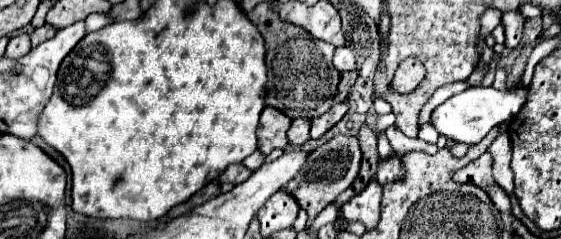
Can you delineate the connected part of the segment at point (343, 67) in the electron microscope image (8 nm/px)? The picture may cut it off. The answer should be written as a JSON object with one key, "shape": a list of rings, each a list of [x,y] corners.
{"shape":[[[342,46],[342,48],[336,48],[336,54],[334,54],[334,68],[338,72],[346,72],[346,70],[354,70],[356,68],[356,60],[350,52],[350,48]]]}

